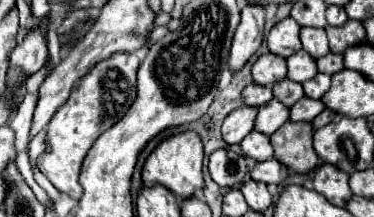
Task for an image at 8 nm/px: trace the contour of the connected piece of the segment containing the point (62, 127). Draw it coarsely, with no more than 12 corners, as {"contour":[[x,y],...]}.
{"contour":[[136,55],[98,63],[46,127],[38,167],[82,197],[100,133],[136,99]]}

